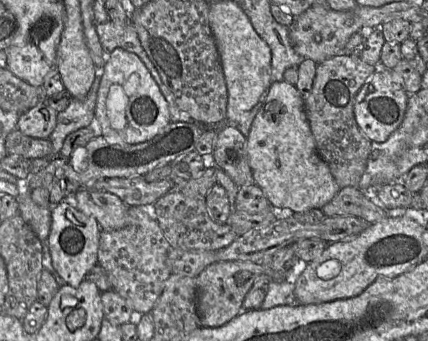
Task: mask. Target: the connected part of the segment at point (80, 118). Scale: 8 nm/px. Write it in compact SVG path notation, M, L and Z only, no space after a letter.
M96 68L95 79L87 96L83 100L72 98L68 107L64 111L57 113L57 124L52 134L49 137L49 140L52 143L52 155L50 158L36 158L36 159L51 159L53 157L58 157L66 137L72 132L77 131L81 128L88 127L91 124L91 122L95 118L97 92L101 82L102 74L103 74L103 68L102 69Z

